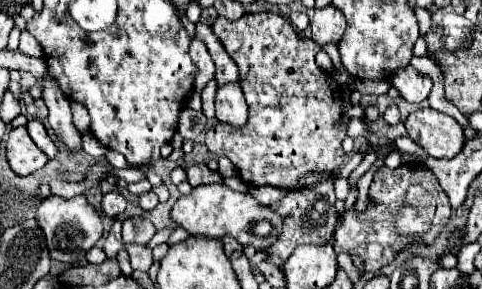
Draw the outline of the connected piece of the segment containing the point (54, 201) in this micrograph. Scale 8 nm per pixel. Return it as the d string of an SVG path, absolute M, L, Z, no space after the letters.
M50 196L40 202L36 220L46 234L46 244L48 244L52 260L58 260L66 266L72 266L84 260L86 252L102 238L100 216L94 210L94 206L86 200L86 196L76 196L70 200L60 198L60 196Z

